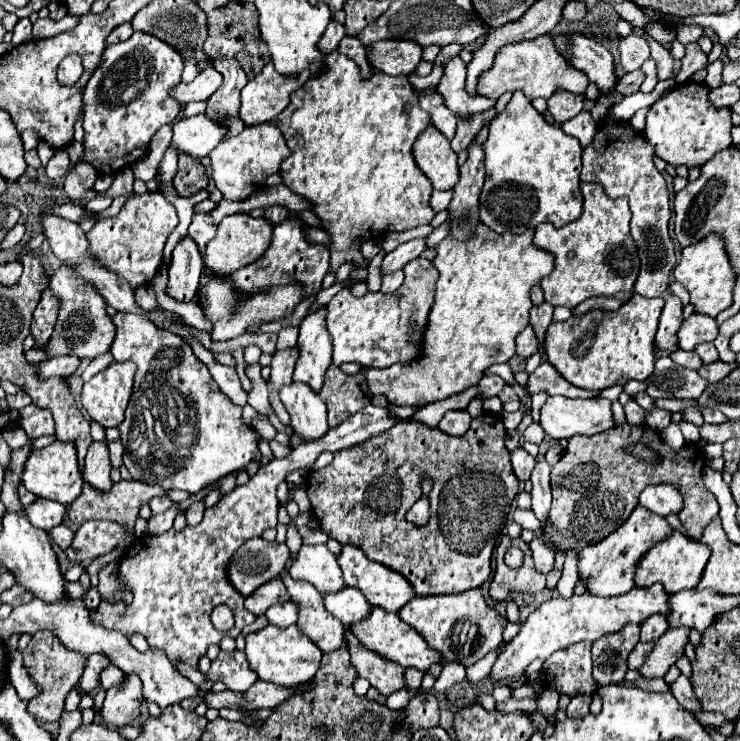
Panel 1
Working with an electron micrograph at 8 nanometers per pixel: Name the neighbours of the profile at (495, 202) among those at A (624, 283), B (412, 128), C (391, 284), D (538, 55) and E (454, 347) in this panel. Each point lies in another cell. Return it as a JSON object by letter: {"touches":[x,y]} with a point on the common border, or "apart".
{"A":{"touches":[569,222]},"B":"apart","C":"apart","D":{"touches":[523,93]},"E":{"touches":[505,232]}}

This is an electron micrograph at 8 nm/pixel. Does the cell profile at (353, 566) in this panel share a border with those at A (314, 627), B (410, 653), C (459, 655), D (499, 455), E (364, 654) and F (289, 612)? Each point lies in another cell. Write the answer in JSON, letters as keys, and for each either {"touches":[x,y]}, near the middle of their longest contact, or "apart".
{"A":"apart","B":{"touches":[384,609]},"C":{"touches":[407,603]},"D":{"touches":[382,563]},"E":"apart","F":"apart"}

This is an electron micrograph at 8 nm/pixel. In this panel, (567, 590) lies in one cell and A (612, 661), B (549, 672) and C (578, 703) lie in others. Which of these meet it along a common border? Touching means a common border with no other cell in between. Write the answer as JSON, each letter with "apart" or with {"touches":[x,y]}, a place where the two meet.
{"A":"apart","B":"apart","C":"apart"}

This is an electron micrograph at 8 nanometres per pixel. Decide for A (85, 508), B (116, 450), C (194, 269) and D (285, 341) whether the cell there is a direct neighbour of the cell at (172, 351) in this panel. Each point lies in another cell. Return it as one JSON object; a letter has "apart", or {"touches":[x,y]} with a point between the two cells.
{"A":{"touches":[150,484]},"B":{"touches":[123,450]},"C":"apart","D":"apart"}

